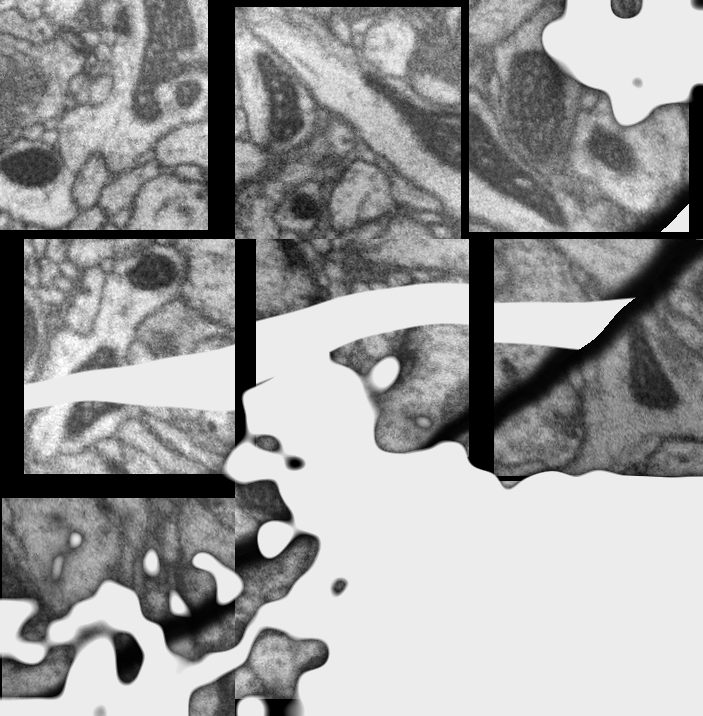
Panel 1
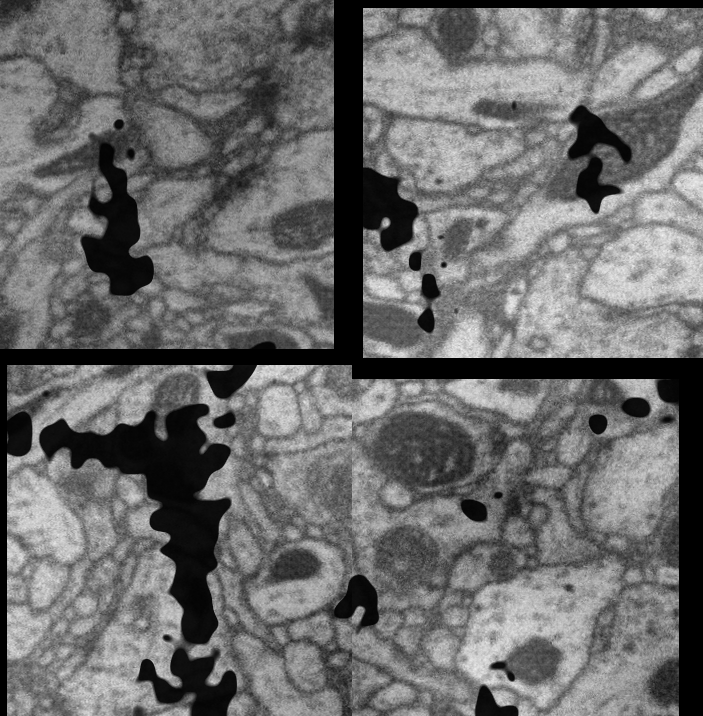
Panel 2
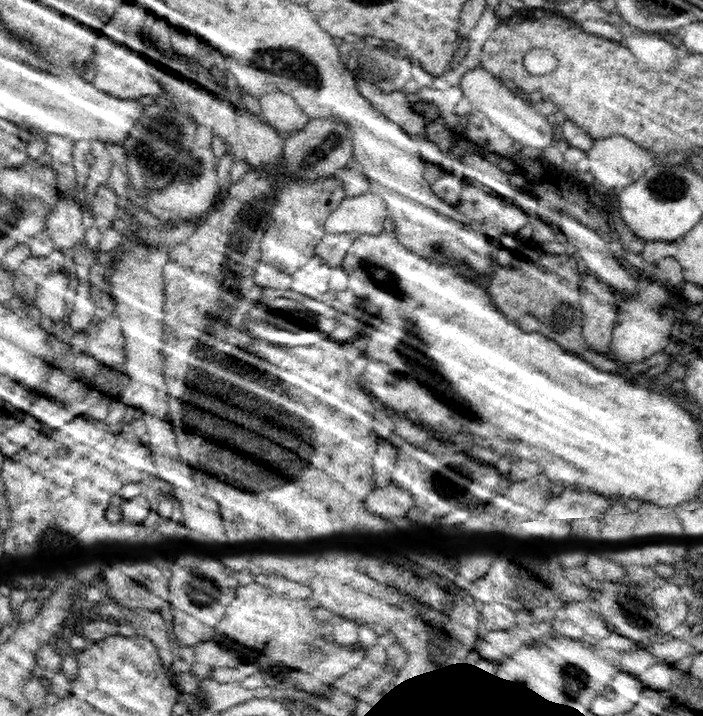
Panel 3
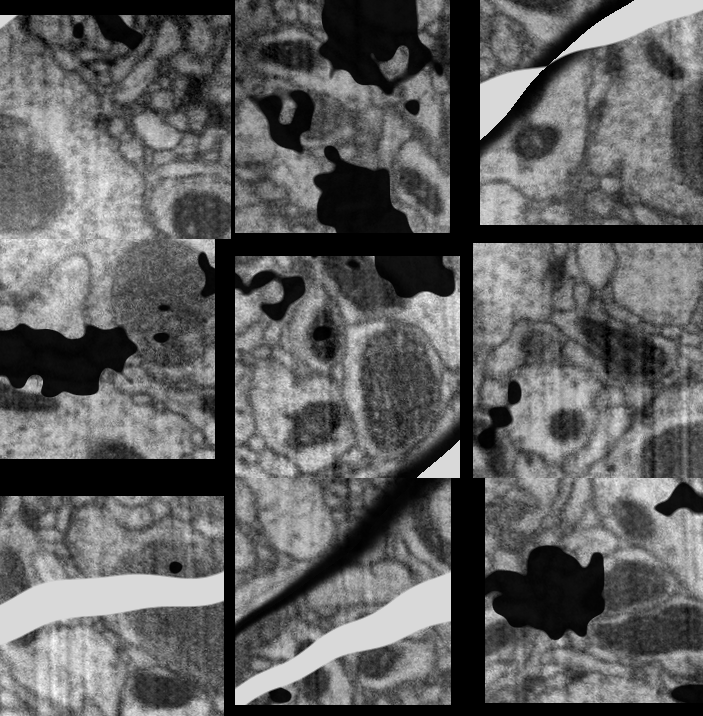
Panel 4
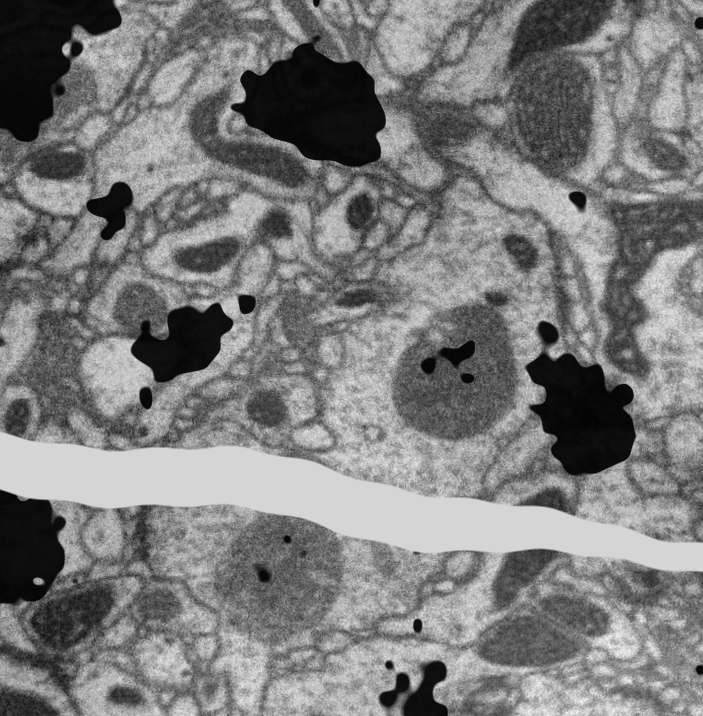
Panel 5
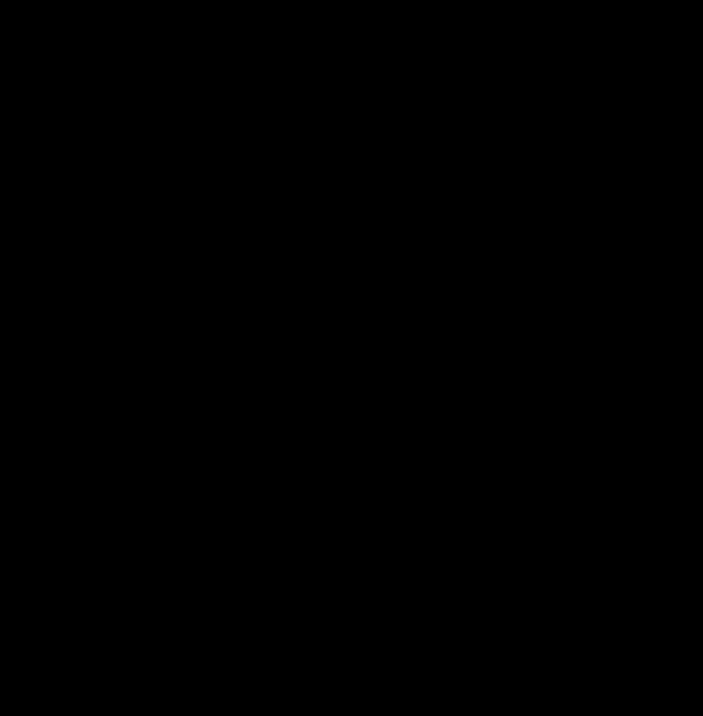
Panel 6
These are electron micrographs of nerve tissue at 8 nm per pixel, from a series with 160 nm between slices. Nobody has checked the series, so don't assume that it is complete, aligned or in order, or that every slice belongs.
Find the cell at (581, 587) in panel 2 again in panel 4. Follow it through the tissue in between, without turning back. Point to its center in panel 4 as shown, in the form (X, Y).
(550, 411)

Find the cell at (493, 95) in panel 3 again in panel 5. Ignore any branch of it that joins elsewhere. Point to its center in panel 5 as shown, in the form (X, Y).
(169, 82)

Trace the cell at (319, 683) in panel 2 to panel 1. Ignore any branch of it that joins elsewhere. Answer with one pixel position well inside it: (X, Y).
(86, 301)

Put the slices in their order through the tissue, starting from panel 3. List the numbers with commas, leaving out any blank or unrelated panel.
3, 5, 4, 1, 2

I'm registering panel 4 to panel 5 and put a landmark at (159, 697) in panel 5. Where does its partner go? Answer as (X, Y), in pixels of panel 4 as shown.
(546, 453)

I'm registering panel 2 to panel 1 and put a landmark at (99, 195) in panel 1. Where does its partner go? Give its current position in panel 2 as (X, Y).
(233, 585)

